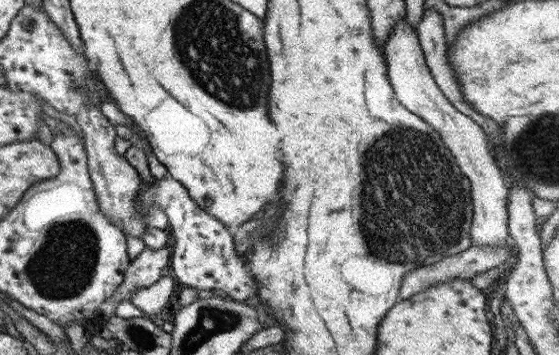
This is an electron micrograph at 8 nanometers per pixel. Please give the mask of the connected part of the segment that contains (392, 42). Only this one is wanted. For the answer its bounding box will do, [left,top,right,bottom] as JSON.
[385,18,507,247]

